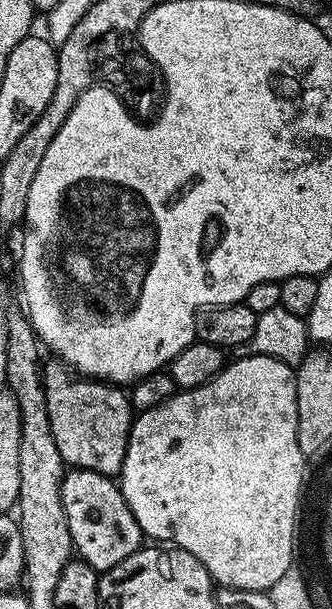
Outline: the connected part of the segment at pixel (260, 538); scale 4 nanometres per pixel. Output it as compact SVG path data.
M245 354L242 360L226 363L225 367L221 369L220 374L215 378L208 380L203 386L198 388L186 388L184 390L178 390L174 392L170 400L165 400L162 404L156 404L151 410L140 413L136 417L135 423L131 426L129 431L129 441L127 442L127 454L125 455L125 461L121 467L119 473L119 487L123 498L127 502L127 506L131 510L131 514L135 514L135 522L139 522L142 533L146 537L149 536L150 541L153 542L168 542L170 545L182 548L187 554L191 554L195 558L199 558L199 562L209 571L209 575L213 577L214 581L222 588L238 588L239 590L251 590L252 592L264 592L268 593L269 589L279 580L282 574L285 574L287 570L294 567L295 557L293 554L293 537L295 535L295 529L293 527L297 524L297 503L301 500L301 483L305 480L305 464L307 464L307 457L299 450L299 442L297 441L297 377L294 369L284 364L281 361L277 361L273 357L267 357L262 355Z

